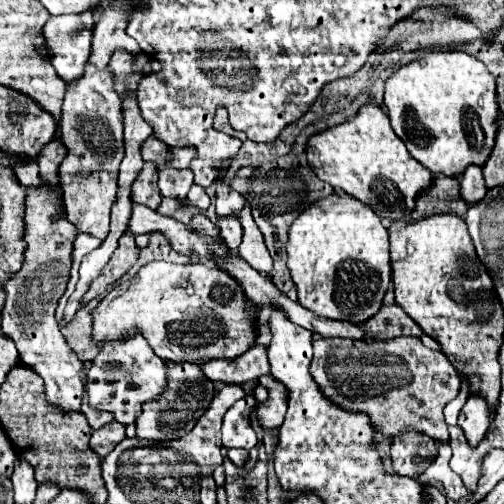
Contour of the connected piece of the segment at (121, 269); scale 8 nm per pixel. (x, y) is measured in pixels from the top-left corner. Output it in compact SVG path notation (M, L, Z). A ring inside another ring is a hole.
M122 236L118 240L118 248L114 250L112 258L108 260L108 264L104 266L100 276L90 284L90 288L84 294L80 304L88 304L92 298L104 294L116 280L120 280L134 266L136 260L138 260L138 248L134 242L134 236Z

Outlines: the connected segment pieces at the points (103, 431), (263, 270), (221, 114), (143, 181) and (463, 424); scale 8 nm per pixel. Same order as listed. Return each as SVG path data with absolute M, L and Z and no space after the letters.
M110 422L108 426L92 432L90 438L90 448L94 448L94 452L104 458L120 440L124 438L124 426L118 422Z
M246 202L246 206L242 208L242 212L238 212L236 216L244 228L244 238L242 238L242 244L238 248L238 254L254 268L258 270L260 274L268 274L272 270L272 258L266 250L266 244L262 240L262 232L258 230L258 226L254 224L252 220L252 214L250 214L250 204Z
M218 104L218 112L216 112L216 116L214 116L214 124L212 124L216 130L222 130L222 132L226 132L226 134L230 134L230 136L236 136L238 132L234 132L232 128L230 128L230 124L228 124L228 112L226 112L226 108L222 108L222 104Z
M146 162L142 172L138 174L136 182L132 184L132 202L144 204L144 206L156 210L160 206L160 202L162 202L162 194L160 194L158 186L156 186L156 180L158 180L158 176L156 176L154 164Z
M470 396L458 416L458 426L464 430L464 436L470 440L470 444L480 444L490 428L488 404L480 396Z

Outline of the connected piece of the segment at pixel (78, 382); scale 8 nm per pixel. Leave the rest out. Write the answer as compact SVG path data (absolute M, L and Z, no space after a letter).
M52 140L48 146L44 146L44 150L38 156L42 178L50 180L52 188L28 190L24 212L28 248L24 254L22 270L4 284L6 302L2 310L2 330L14 340L20 352L20 360L24 364L30 364L42 376L46 400L50 400L50 404L54 404L56 408L62 408L62 412L80 412L84 394L82 382L84 364L66 344L54 318L54 310L70 278L72 242L78 234L76 226L70 224L66 218L54 220L62 210L62 196L58 192L58 166L64 156L66 148L60 140Z

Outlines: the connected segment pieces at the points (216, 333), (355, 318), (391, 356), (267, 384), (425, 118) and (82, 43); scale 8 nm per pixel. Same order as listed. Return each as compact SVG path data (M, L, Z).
M150 262L140 268L140 272L120 282L120 286L114 286L106 294L106 298L98 304L98 308L92 312L94 316L94 340L120 340L124 336L132 336L138 328L152 350L162 360L172 362L194 362L202 364L206 360L214 358L234 358L242 356L254 342L254 320L258 320L258 306L246 298L242 292L242 286L220 268L214 268L214 264L172 264L172 262Z
M332 194L308 206L300 214L292 228L288 240L288 268L298 290L298 302L312 310L314 314L330 320L344 320L352 324L364 324L382 308L382 298L392 278L390 270L390 244L388 230L380 224L380 216L374 214L366 204L352 196Z
M400 336L384 342L366 342L366 366L358 364L350 368L348 362L340 362L338 356L334 362L330 348L322 352L322 338L314 340L310 376L314 376L320 392L328 396L330 402L342 410L366 414L374 432L382 432L390 440L410 430L424 432L434 442L448 442L450 438L442 408L458 396L460 376L442 352L426 348L420 338Z
M268 374L258 379L259 385L268 390L269 396L256 408L256 420L262 430L270 432L272 438L278 438L278 428L282 426L288 408L288 389L273 375Z
M428 50L422 60L400 66L384 86L384 108L394 132L402 138L414 160L426 166L432 174L458 176L468 166L484 166L494 148L494 134L498 132L498 100L496 80L486 66L466 52L438 52Z
M82 12L78 16L50 16L44 24L50 62L66 84L72 84L74 78L84 72L84 64L90 56L92 28L92 12Z

